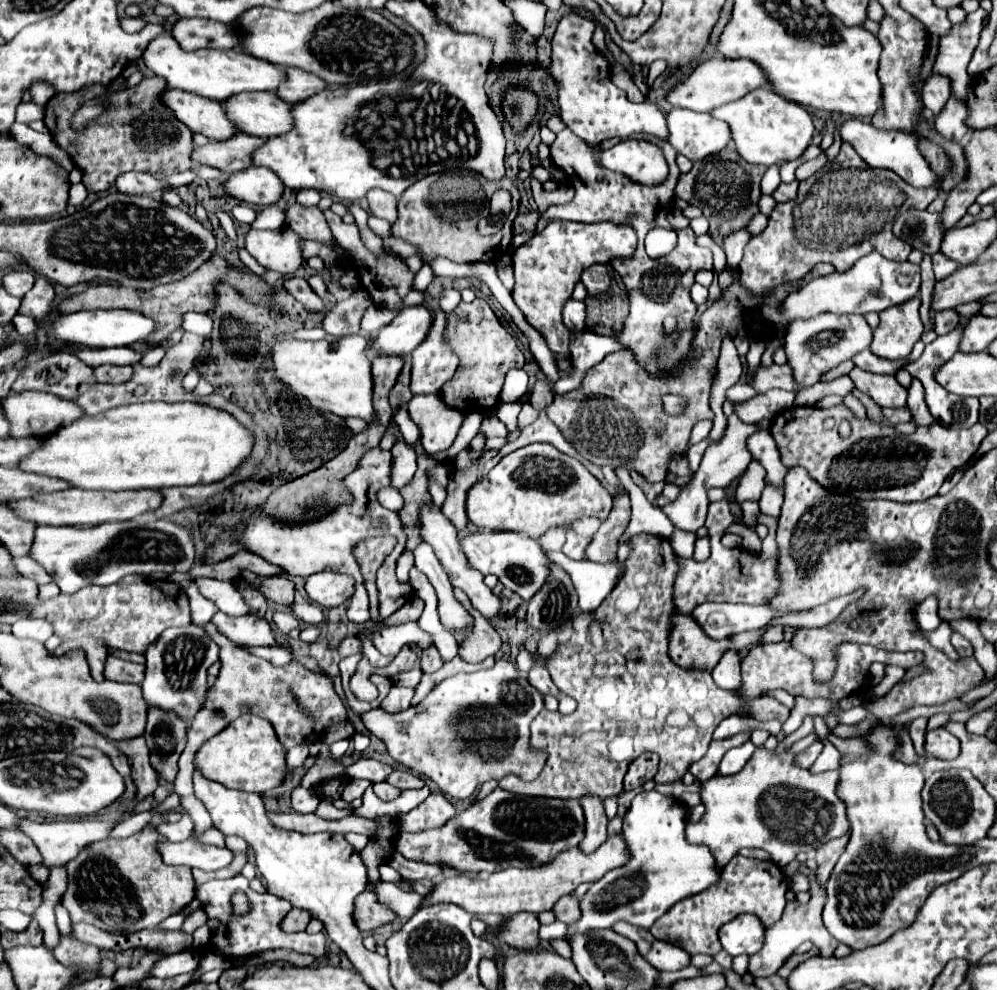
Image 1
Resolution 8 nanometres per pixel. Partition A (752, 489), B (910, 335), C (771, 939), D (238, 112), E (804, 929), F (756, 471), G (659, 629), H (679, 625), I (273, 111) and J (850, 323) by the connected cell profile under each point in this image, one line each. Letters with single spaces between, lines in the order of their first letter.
A F
B
C E
D I
G
H
J

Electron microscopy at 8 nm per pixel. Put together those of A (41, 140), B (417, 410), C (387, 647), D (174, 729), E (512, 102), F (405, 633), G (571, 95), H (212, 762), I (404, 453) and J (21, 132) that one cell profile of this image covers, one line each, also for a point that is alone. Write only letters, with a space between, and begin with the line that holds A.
A J
B
C F
D
E
G
H
I

